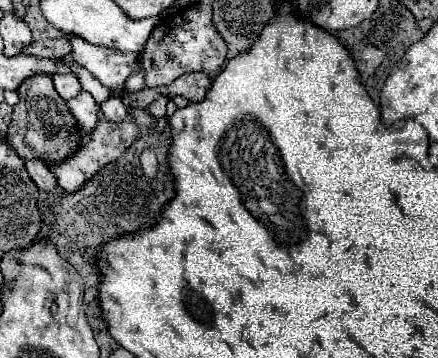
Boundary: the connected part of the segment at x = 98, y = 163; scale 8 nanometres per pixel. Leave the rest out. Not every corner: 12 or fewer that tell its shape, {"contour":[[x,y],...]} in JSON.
{"contour":[[132,116],[98,120],[90,140],[56,168],[58,184],[78,192],[138,138]]}

